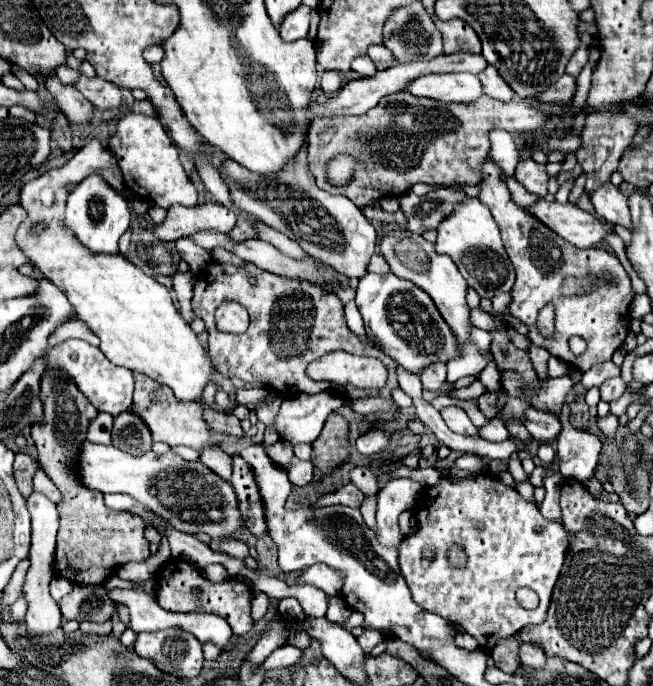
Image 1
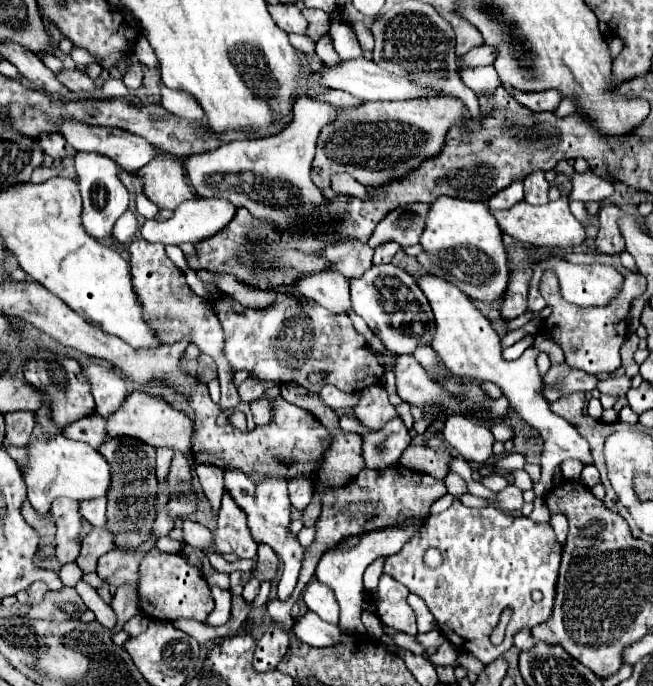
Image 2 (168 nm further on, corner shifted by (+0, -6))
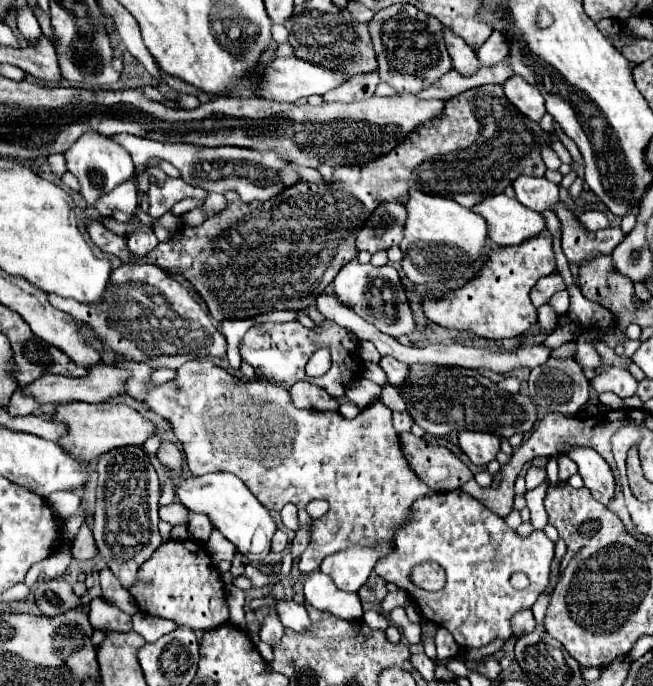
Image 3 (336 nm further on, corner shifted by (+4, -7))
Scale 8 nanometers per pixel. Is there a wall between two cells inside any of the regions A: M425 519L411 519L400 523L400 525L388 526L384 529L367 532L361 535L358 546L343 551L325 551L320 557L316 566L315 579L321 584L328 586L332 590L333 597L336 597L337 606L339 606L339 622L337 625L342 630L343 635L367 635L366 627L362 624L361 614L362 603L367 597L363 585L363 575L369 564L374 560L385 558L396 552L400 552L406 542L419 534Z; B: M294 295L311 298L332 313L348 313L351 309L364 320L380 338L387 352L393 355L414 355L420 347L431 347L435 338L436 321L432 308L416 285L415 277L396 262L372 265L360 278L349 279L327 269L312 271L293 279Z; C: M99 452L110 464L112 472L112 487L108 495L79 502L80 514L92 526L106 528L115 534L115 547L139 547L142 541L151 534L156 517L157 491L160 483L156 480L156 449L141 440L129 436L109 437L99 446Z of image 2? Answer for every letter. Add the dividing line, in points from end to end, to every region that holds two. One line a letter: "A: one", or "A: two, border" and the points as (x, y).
A: one
B: two, border (349, 279), (348, 296), (351, 308)
C: two, border (105, 497), (105, 512), (105, 527)

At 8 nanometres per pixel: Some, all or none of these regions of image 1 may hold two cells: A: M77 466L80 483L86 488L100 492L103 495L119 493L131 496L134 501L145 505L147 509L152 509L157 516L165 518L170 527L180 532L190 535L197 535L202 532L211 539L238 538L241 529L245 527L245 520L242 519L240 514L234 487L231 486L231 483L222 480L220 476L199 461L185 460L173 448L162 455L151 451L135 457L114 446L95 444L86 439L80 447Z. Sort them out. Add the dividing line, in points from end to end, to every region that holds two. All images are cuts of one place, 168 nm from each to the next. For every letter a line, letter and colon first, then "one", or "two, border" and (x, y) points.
A: one

